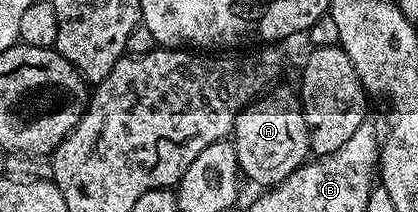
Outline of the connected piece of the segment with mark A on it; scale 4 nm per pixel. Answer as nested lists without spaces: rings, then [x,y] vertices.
[[[278,87],[248,103],[235,118],[233,142],[242,178],[252,179],[259,189],[279,186],[285,177],[308,162],[312,154],[311,130],[305,125],[303,104],[298,94],[292,88],[290,91],[287,87]]]

